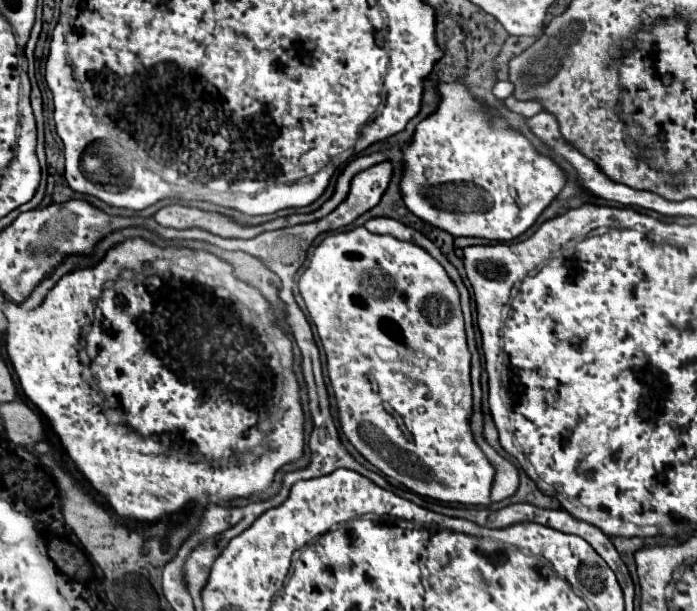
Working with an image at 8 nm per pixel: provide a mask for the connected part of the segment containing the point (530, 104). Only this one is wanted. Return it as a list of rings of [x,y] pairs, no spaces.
[[[508,97],[508,99],[504,101],[504,105],[506,105],[512,113],[518,113],[518,115],[522,115],[522,117],[526,117],[526,119],[530,119],[530,117],[534,117],[536,113],[542,111],[540,103],[536,103],[536,101],[516,101],[514,97]]]

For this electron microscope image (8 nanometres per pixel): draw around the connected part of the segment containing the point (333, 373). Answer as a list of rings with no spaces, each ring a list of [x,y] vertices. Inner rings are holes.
[[[356,227],[352,231],[328,235],[312,251],[310,263],[298,281],[298,293],[306,303],[306,315],[316,327],[326,353],[340,429],[354,449],[386,477],[406,485],[422,497],[444,503],[490,505],[494,467],[476,445],[470,429],[470,351],[460,309],[460,293],[444,267],[426,249],[412,241],[400,241],[392,235],[378,235],[370,233],[366,227]],[[362,283],[374,283],[374,287],[368,291]],[[384,353],[396,355],[400,375],[416,381],[414,387],[408,387],[404,379],[394,375],[398,373],[396,365],[386,365],[384,361],[374,365],[372,355]],[[372,367],[378,393],[372,389],[370,381]],[[414,413],[418,413],[418,423],[412,419]]]

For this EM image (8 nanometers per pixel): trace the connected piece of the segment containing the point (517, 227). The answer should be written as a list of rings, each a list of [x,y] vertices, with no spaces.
[[[460,81],[440,83],[440,95],[442,99],[438,109],[418,123],[412,145],[404,147],[406,169],[400,189],[406,207],[416,217],[448,231],[454,237],[482,237],[490,241],[512,241],[520,237],[536,223],[538,215],[564,187],[564,171],[558,169],[550,157],[536,153],[526,137],[508,129],[504,119],[484,111]]]

